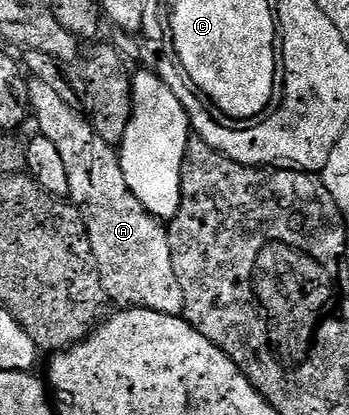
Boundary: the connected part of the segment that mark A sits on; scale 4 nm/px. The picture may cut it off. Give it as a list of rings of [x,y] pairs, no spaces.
[[[33,79],[28,86],[31,115],[36,116],[39,135],[48,136],[62,154],[70,178],[70,200],[80,210],[88,228],[90,246],[98,262],[102,286],[116,306],[145,308],[179,316],[184,310],[184,295],[174,274],[174,258],[169,229],[150,215],[126,186],[117,149],[94,130],[87,115],[75,112],[69,101],[58,98],[46,82]]]

